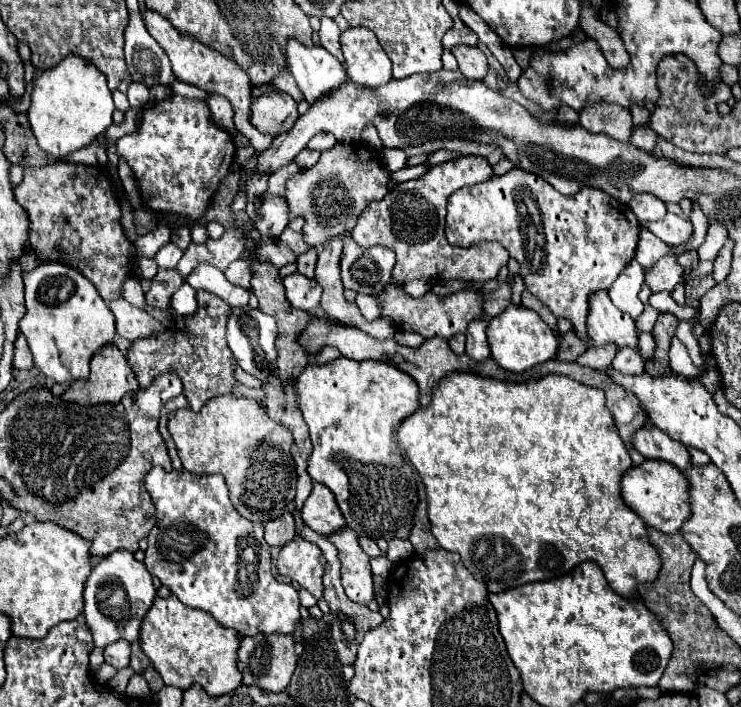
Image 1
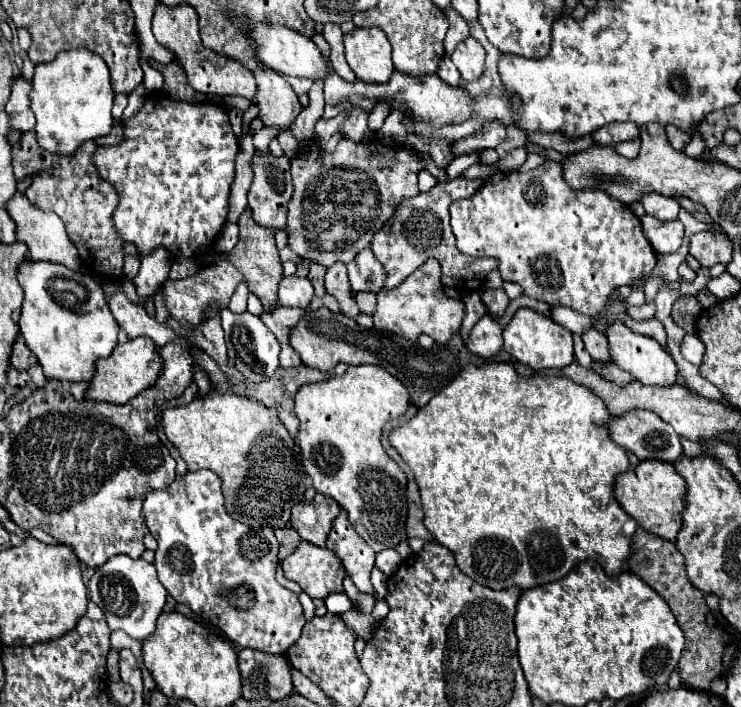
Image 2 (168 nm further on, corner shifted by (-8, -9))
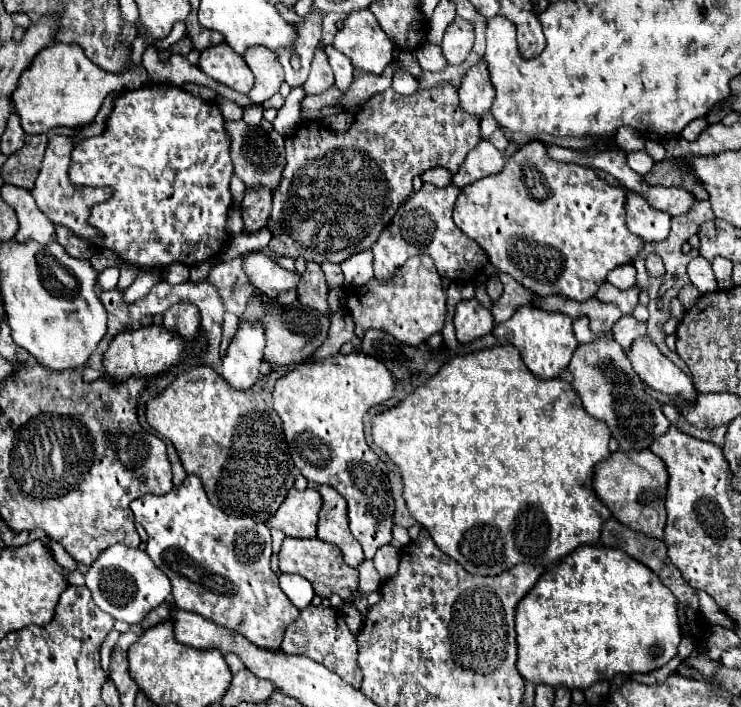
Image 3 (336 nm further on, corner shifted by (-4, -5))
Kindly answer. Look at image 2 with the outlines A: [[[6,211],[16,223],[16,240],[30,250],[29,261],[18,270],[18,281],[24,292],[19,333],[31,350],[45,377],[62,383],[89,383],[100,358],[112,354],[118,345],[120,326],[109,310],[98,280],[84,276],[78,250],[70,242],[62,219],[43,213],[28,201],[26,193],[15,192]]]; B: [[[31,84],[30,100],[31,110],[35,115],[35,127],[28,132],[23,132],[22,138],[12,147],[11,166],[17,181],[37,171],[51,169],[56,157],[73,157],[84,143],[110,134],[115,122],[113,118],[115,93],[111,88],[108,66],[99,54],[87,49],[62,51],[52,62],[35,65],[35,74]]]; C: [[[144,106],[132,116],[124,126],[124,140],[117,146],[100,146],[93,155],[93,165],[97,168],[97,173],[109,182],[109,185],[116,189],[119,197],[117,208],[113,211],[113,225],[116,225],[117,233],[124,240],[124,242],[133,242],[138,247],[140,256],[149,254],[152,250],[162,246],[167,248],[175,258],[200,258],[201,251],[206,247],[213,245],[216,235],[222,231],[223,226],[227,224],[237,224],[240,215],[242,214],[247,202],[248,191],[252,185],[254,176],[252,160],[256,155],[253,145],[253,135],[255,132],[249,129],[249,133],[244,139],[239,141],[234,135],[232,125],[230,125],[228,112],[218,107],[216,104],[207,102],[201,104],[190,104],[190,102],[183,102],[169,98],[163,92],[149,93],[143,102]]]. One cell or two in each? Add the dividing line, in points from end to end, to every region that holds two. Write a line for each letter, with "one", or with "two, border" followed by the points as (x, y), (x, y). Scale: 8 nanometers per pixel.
A: two, border (29, 261), (51, 260), (66, 265), (72, 270), (82, 271)
B: two, border (33, 128), (37, 143), (44, 150), (56, 156)
C: two, border (239, 141), (238, 151), (234, 160), (234, 179), (230, 185), (225, 224)

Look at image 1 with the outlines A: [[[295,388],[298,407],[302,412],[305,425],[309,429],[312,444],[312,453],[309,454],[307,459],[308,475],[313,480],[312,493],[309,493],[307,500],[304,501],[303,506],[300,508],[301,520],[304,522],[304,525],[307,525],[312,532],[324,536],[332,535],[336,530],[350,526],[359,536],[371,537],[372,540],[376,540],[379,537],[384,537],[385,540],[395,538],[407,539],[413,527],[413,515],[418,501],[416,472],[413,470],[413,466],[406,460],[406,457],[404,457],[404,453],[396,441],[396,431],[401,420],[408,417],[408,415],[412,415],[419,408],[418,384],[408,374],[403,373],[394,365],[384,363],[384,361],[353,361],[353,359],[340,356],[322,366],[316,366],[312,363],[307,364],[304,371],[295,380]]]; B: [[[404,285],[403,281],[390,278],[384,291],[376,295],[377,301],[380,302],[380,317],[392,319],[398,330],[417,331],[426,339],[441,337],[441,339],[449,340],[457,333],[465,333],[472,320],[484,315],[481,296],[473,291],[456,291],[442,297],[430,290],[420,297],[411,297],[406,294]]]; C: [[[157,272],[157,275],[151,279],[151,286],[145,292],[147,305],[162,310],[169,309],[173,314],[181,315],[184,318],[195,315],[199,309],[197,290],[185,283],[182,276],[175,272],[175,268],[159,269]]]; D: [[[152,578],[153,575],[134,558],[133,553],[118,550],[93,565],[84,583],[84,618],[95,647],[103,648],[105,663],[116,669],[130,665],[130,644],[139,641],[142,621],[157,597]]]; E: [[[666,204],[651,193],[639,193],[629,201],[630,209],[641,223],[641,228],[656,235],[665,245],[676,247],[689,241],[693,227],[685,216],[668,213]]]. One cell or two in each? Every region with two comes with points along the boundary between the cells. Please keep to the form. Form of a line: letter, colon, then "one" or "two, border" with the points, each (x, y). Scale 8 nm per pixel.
A: two, border (313, 482), (323, 484), (331, 492), (347, 525)
B: one
C: two, border (184, 281), (171, 295), (171, 309)
D: two, border (130, 643), (125, 638), (118, 638), (103, 648)
E: two, border (667, 212), (658, 220), (641, 223)

